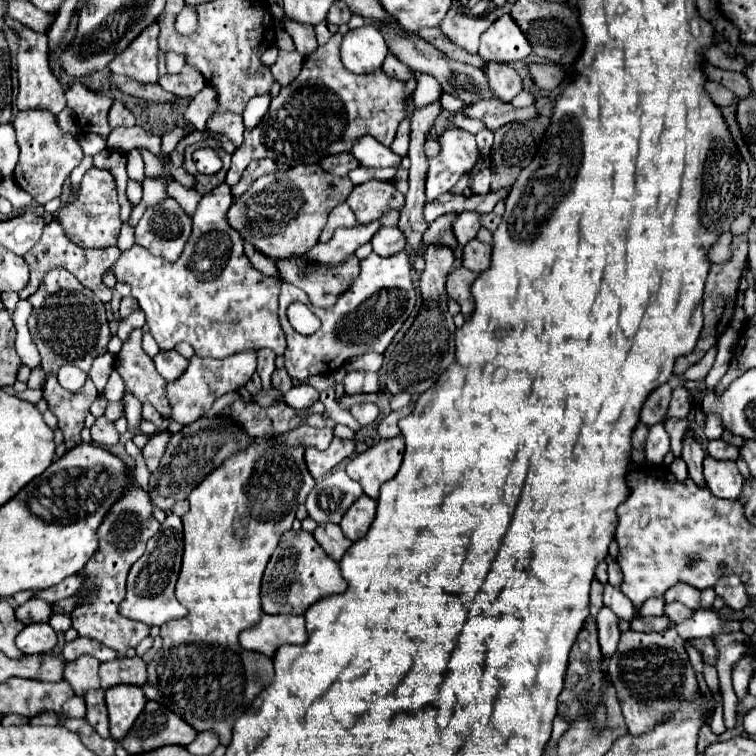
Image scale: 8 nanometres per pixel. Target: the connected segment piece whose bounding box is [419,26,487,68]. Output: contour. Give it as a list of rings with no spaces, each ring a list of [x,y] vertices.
[[[439,26],[423,28],[423,30],[419,32],[419,36],[421,36],[423,40],[427,40],[429,44],[433,44],[435,48],[439,48],[441,52],[445,52],[445,54],[447,54],[449,58],[453,58],[453,60],[459,60],[459,62],[465,62],[465,64],[473,64],[473,66],[477,66],[477,68],[485,68],[485,66],[487,66],[487,62],[485,62],[479,54],[469,54],[467,50],[455,46],[455,44],[441,32]]]

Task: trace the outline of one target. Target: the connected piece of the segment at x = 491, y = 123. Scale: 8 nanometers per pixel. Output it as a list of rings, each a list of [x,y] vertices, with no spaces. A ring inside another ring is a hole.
[[[481,100],[473,106],[465,106],[463,114],[467,118],[477,118],[481,120],[491,132],[495,132],[497,128],[515,122],[515,120],[531,120],[535,116],[539,116],[539,112],[535,110],[535,106],[529,108],[515,108],[511,102],[503,102],[503,100]]]

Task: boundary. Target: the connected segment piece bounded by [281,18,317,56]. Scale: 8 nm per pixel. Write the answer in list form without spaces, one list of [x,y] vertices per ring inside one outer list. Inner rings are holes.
[[[283,18],[281,24],[285,26],[285,30],[293,36],[295,48],[297,52],[301,52],[303,56],[307,56],[309,52],[313,52],[317,48],[317,40],[315,40],[315,28],[311,24],[299,24],[291,18]]]

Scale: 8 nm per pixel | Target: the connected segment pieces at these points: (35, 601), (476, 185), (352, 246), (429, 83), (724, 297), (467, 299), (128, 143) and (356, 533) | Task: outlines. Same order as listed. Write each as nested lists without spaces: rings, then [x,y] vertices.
[[[31,598],[29,602],[25,602],[23,606],[19,606],[15,610],[17,620],[21,620],[23,624],[33,624],[33,622],[49,622],[53,614],[53,604],[41,600],[41,598]]]
[[[489,168],[477,172],[475,178],[473,178],[473,184],[471,184],[471,192],[473,194],[485,194],[485,192],[489,192],[489,182],[491,182],[491,170]]]
[[[391,210],[387,212],[381,220],[367,224],[367,226],[355,226],[355,228],[339,228],[333,236],[333,240],[329,240],[327,244],[319,242],[309,254],[307,258],[317,262],[317,264],[325,264],[325,266],[339,266],[343,264],[351,254],[355,254],[355,250],[369,242],[373,238],[373,234],[381,228],[381,226],[397,226],[399,220],[399,212]]]
[[[419,74],[419,76],[417,76],[417,90],[415,90],[415,96],[413,96],[415,108],[433,102],[433,100],[437,100],[439,96],[441,96],[441,86],[439,86],[439,82],[437,82],[433,76],[429,76],[429,74]]]
[[[733,236],[733,244],[731,244],[731,258],[725,264],[711,264],[709,270],[709,278],[705,282],[705,294],[703,294],[703,316],[705,316],[705,326],[701,330],[699,342],[695,346],[695,350],[691,354],[685,354],[681,358],[675,360],[675,374],[683,374],[689,366],[693,366],[695,362],[699,362],[705,352],[717,344],[717,340],[721,338],[721,334],[727,330],[733,310],[735,310],[735,302],[737,302],[737,284],[739,284],[739,276],[741,276],[741,268],[745,268],[747,262],[747,240],[745,236]]]
[[[455,268],[447,276],[447,294],[461,306],[463,318],[469,318],[475,310],[473,304],[473,294],[471,294],[471,284],[477,280],[477,272],[471,272],[467,268]]]
[[[141,126],[113,130],[107,140],[107,146],[113,150],[119,150],[119,152],[129,152],[133,148],[147,148],[155,156],[161,156],[165,160],[165,164],[169,164],[169,154],[165,154],[161,150],[161,138],[143,130]]]
[[[363,494],[361,500],[357,500],[357,504],[353,504],[353,508],[349,508],[349,512],[345,512],[339,526],[349,540],[355,542],[367,534],[373,518],[375,518],[375,508],[377,508],[377,502]]]

